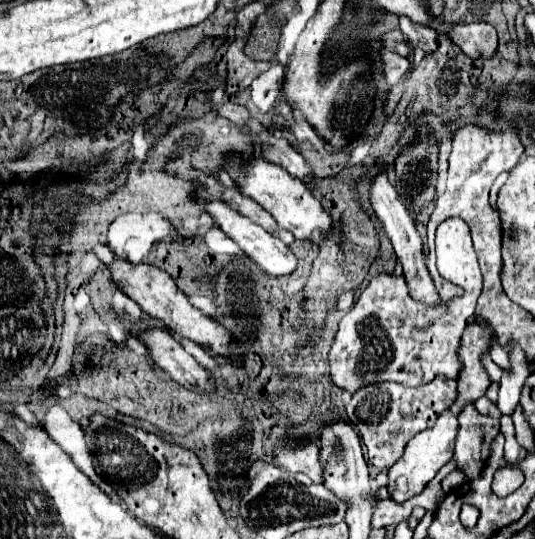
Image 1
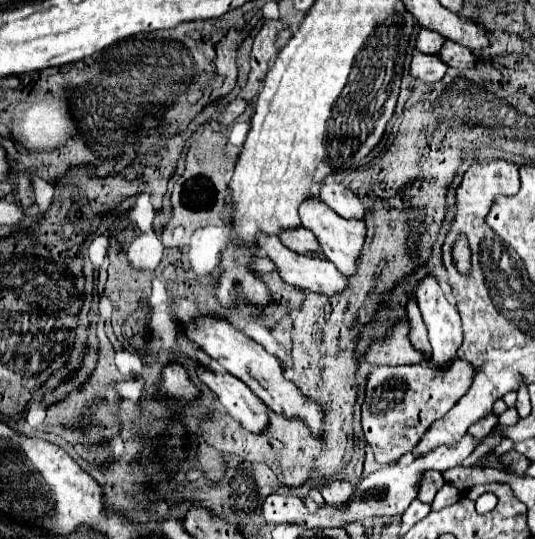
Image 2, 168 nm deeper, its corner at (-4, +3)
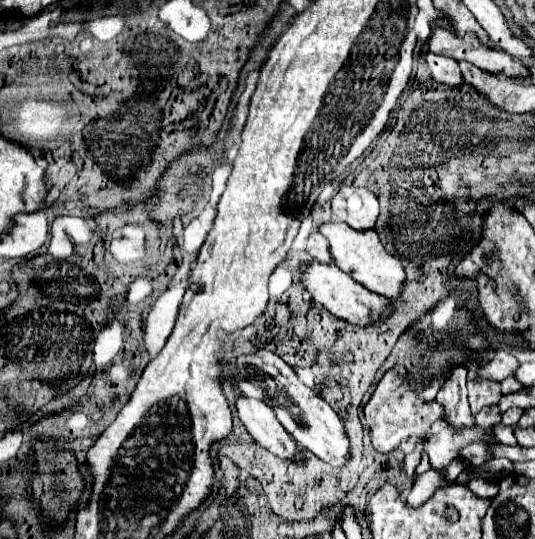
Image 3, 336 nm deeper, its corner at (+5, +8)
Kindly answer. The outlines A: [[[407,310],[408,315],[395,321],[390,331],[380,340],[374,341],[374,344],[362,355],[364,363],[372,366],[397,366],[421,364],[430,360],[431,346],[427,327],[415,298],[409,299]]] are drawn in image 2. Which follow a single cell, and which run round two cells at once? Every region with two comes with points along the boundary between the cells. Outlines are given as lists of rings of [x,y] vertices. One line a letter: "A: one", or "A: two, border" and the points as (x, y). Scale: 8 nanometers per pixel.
A: two, border (407, 316), (409, 342), (429, 359)

